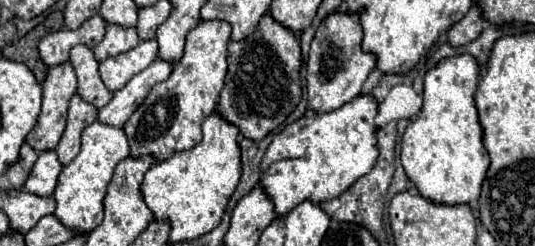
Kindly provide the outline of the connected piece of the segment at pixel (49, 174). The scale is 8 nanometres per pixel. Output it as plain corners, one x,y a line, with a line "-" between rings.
54,150
40,152
30,176
26,178
26,182
22,186
22,190
36,194
36,196
50,196
56,188
60,172
62,172
62,164
58,162
56,152

